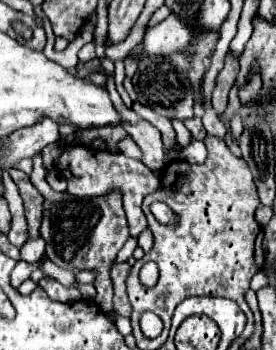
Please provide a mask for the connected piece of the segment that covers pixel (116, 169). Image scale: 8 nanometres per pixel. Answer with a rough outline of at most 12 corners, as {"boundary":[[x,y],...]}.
{"boundary":[[68,144],[58,170],[74,196],[120,188],[130,236],[160,180],[120,152]]}

